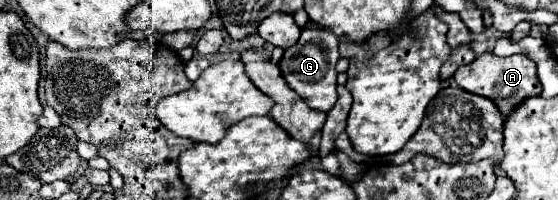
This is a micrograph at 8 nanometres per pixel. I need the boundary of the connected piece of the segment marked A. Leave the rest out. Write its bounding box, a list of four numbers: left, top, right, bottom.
[453,51,541,115]

